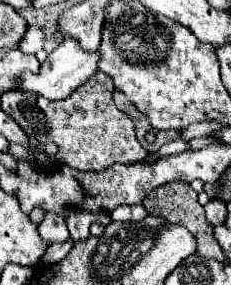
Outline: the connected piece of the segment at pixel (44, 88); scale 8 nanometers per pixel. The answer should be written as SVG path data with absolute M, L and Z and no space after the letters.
M64 39L50 55L48 59L42 63L40 73L24 73L20 77L20 89L22 91L30 91L30 93L38 93L44 95L46 99L66 99L76 87L80 87L82 83L86 83L96 71L98 71L98 61L100 61L100 51L88 53L80 47L80 43L76 43L76 39Z

